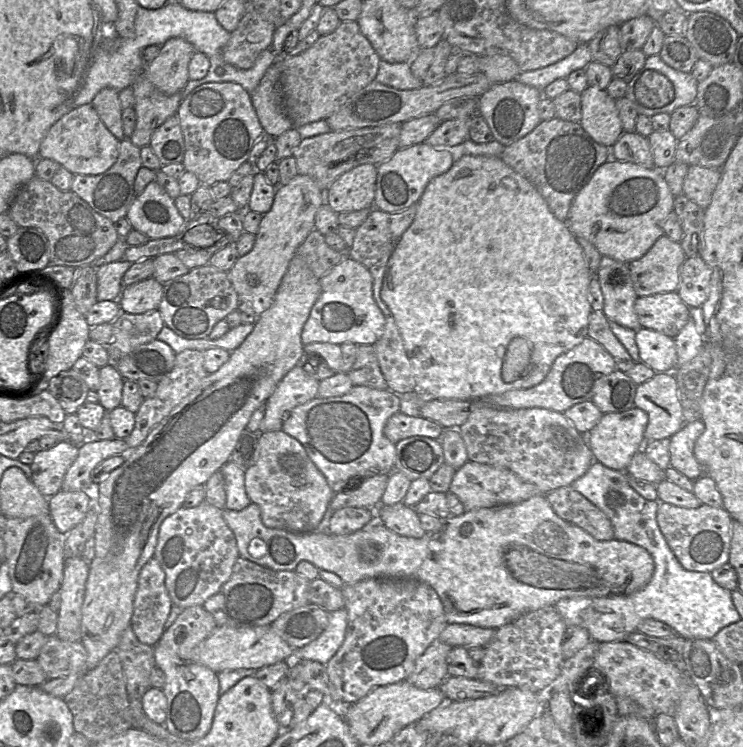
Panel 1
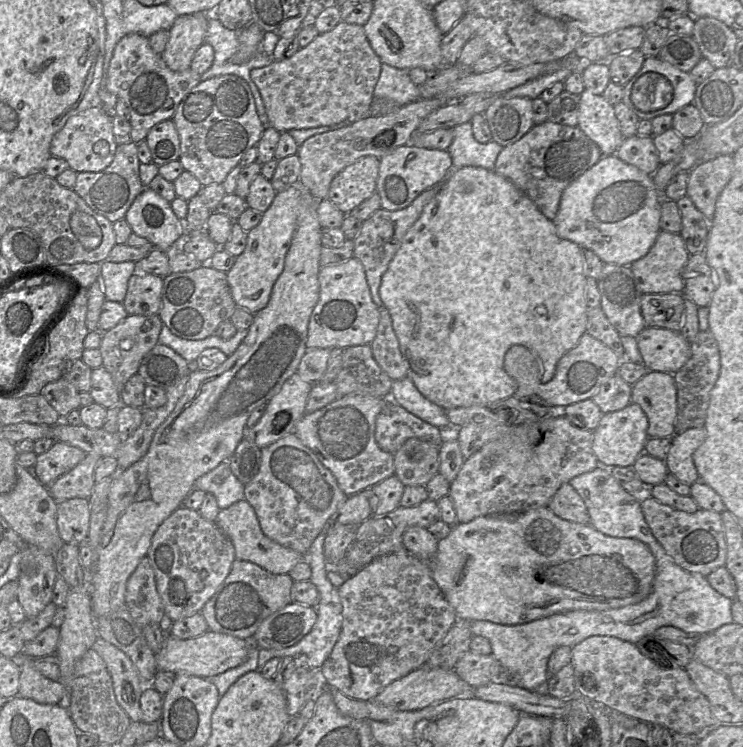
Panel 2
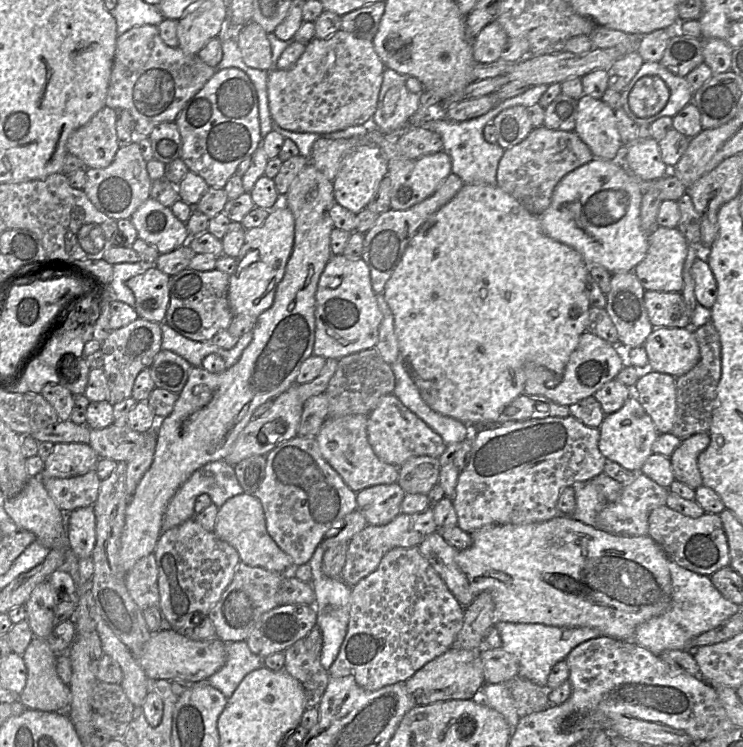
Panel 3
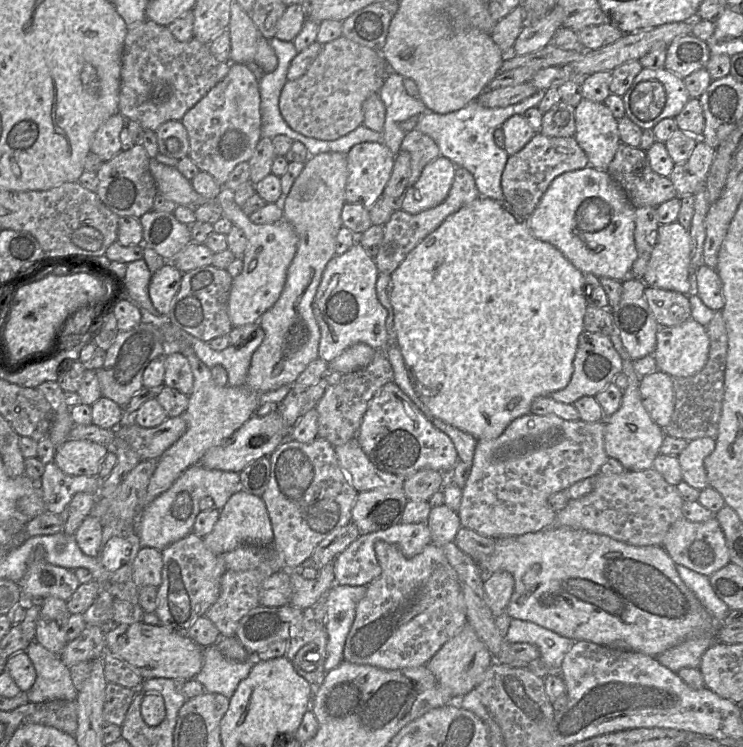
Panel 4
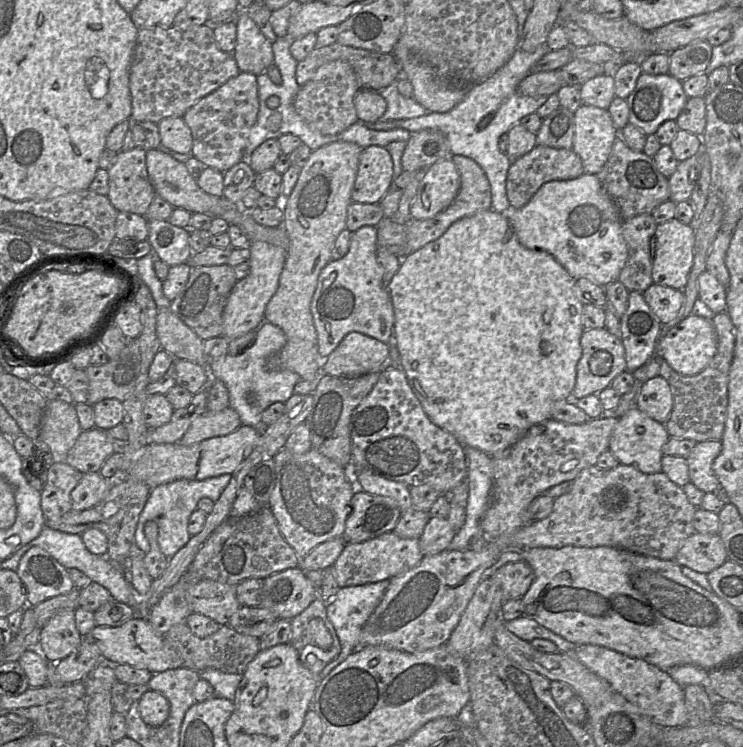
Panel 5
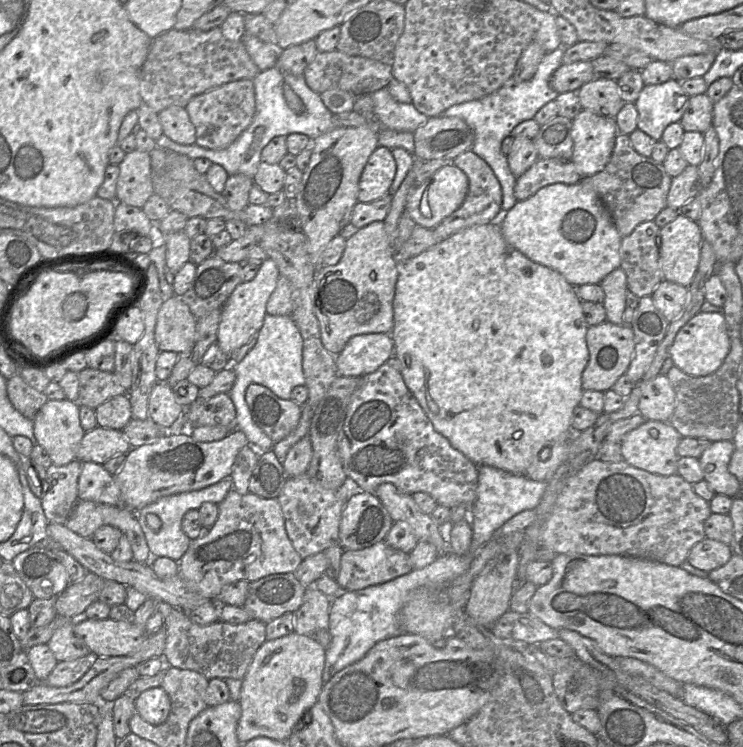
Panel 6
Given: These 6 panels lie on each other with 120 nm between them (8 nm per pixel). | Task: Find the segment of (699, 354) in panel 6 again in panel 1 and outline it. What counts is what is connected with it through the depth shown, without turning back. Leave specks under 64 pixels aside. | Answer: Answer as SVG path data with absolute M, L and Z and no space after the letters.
M644 327L636 330L636 344L640 362L657 372L674 372L678 357L673 338Z

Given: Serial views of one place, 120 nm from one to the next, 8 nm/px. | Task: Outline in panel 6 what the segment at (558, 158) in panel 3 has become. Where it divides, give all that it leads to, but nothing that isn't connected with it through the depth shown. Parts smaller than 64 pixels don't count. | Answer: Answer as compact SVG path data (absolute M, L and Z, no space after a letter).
M539 157L525 173L516 178L514 194L517 201L522 201L545 186L554 183L576 184L582 178L572 160Z

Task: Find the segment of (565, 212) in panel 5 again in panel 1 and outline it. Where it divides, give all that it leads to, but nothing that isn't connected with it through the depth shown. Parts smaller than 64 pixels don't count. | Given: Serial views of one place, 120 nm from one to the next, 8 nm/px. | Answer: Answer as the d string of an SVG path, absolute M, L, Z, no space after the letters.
M611 156L595 171L574 198L567 224L576 238L584 238L591 242L602 256L629 264L645 255L654 243L665 234L664 222L674 210L674 199L675 196L661 170L645 168L632 162L621 162Z

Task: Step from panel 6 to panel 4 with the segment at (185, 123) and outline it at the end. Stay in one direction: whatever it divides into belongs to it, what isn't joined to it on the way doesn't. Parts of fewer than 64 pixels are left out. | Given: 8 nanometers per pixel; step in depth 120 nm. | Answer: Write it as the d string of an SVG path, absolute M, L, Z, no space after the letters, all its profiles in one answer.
M167 121L161 124L155 132L159 153L176 159L188 156L188 134L181 121Z

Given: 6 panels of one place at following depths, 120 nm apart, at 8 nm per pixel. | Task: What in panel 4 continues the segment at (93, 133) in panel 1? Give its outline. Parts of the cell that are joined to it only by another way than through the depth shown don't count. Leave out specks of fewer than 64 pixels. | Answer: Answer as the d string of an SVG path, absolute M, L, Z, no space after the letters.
M120 113L109 117L95 132L90 151L106 162L116 156L121 149L120 132L127 119Z

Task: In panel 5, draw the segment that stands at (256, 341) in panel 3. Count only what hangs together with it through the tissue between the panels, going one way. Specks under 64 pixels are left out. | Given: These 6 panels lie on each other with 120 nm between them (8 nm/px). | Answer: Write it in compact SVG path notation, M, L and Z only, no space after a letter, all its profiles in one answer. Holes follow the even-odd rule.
M332 142L330 144L324 145L316 150L313 150L311 152L311 155L309 156L307 163L304 165L304 167L301 170L301 173L299 175L299 178L297 180L297 183L291 193L291 195L287 199L283 199L281 204L283 207L283 228L288 234L290 244L289 248L287 250L287 259L284 264L284 268L282 270L280 279L279 279L279 286L276 291L276 293L273 295L273 297L270 299L270 301L267 304L266 310L264 312L264 319L265 321L281 328L283 332L286 335L286 344L282 348L282 350L276 355L273 359L270 360L269 365L273 368L279 368L279 369L287 369L291 370L295 373L297 373L302 379L306 380L318 380L320 375L322 374L322 360L325 358L322 358L320 354L318 353L318 335L317 331L314 325L314 320L311 312L311 302L314 295L314 292L317 287L318 278L322 271L322 269L332 260L332 251L334 247L335 240L337 239L338 235L346 228L346 219L347 219L347 211L349 205L353 202L352 201L352 190L354 187L355 179L358 172L358 166L359 166L359 158L360 154L362 152L363 148L356 143L353 142ZM160 308L158 310L156 333L161 344L161 350L170 353L174 359L183 359L206 366L206 356L203 349L204 340L185 325L169 308ZM231 407L218 412L206 411L191 423L179 443L190 446L210 438L226 436L241 425L238 413Z

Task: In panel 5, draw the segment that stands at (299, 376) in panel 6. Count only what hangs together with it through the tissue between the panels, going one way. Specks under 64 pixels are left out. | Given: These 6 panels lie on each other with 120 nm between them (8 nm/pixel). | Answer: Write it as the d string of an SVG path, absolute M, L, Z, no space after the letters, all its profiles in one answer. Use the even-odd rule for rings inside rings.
M264 321L257 329L256 339L251 346L241 354L224 357L208 362L207 369L212 379L222 381L229 393L230 407L234 409L241 420L242 425L251 426L263 434L265 426L262 422L262 412L276 402L286 403L294 394L294 387L300 379L297 373L273 368L269 365L286 344L286 335L283 330L267 321ZM249 394L255 394L256 400L250 403Z

